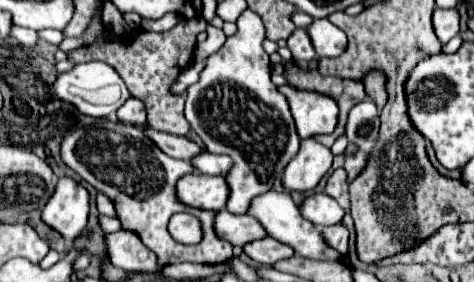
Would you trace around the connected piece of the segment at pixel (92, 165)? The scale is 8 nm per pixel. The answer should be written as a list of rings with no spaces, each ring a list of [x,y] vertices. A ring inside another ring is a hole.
[[[95,122],[85,128],[77,128],[61,144],[63,162],[81,174],[91,186],[107,194],[119,214],[125,230],[139,234],[145,246],[155,252],[161,266],[177,262],[201,262],[201,264],[221,264],[233,256],[233,246],[219,238],[215,232],[217,212],[191,208],[179,202],[175,184],[181,176],[195,172],[195,166],[187,160],[175,160],[161,152],[153,140],[145,136],[143,128],[117,122]],[[189,212],[203,222],[203,240],[197,246],[185,246],[171,238],[167,224],[171,214]]]

